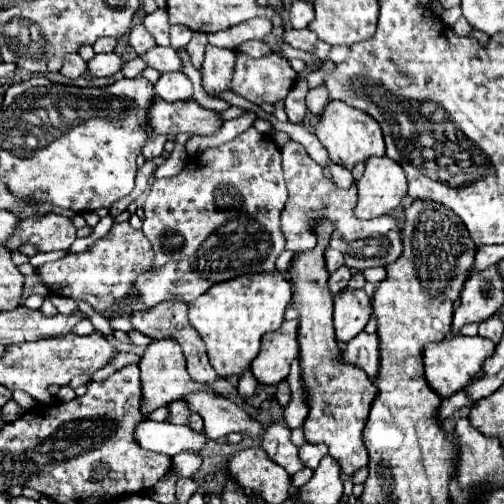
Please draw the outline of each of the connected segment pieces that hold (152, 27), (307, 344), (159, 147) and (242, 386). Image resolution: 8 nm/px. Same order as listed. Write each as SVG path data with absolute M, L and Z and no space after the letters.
M157 9L155 13L145 15L143 23L145 23L145 27L153 33L157 45L163 45L163 47L169 45L169 27L171 27L171 25L169 25L169 21L167 21L167 11L165 11L165 9Z
M321 219L313 225L315 237L319 239L317 247L311 251L303 251L303 253L295 253L287 273L291 275L289 283L293 289L293 303L291 307L299 313L299 359L301 359L301 375L303 375L303 383L305 383L305 391L309 393L309 417L303 425L305 429L305 439L309 443L325 443L329 447L329 455L341 465L343 473L353 475L355 471L363 469L369 465L369 455L363 443L363 427L367 423L369 417L369 409L371 403L375 401L375 393L377 387L373 385L371 379L367 379L367 375L363 375L363 371L359 371L359 367L351 367L349 363L339 363L337 355L339 355L339 347L333 335L333 295L329 293L327 287L327 279L329 279L329 271L327 267L323 267L323 253L327 249L327 241L331 239L331 231L335 227L331 227L329 219Z
M153 135L153 139L143 147L143 157L145 157L147 161L159 157L159 155L163 153L163 145L165 145L165 141L167 141L165 135Z
M243 371L243 375L239 375L239 385L237 385L237 391L241 397L251 397L255 393L255 387L257 387L257 381L255 377L251 375L251 371Z

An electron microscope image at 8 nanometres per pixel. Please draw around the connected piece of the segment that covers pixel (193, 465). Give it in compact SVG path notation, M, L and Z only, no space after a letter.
M179 453L172 457L172 471L177 477L193 477L199 471L201 455L199 453Z

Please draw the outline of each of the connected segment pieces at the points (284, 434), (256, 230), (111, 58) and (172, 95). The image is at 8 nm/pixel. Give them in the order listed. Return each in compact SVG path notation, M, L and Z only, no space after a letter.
M271 425L269 429L265 429L261 447L267 451L267 455L279 463L281 467L285 467L285 471L289 475L295 475L297 471L303 471L305 465L297 455L297 447L291 443L291 431L283 425Z
M247 129L233 141L215 149L203 151L191 159L179 175L153 181L151 191L143 203L145 219L143 233L151 241L155 259L149 271L137 277L133 295L127 301L155 307L161 301L183 301L191 303L205 293L213 283L221 283L245 273L273 271L277 255L285 249L283 231L279 227L279 215L287 201L287 187L281 173L281 153L271 135Z
M99 53L95 55L89 63L87 63L91 75L95 77L107 77L107 75L113 75L119 71L121 67L121 57L115 55L115 53Z
M169 71L161 73L159 81L155 83L155 95L165 101L179 101L193 97L193 85L183 71Z

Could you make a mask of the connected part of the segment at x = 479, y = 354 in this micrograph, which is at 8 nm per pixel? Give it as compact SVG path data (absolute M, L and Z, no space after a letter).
M453 335L451 339L443 339L439 343L429 343L423 351L425 359L425 377L431 389L435 389L443 399L455 395L463 387L469 387L473 383L473 377L481 373L483 363L493 355L495 343L491 339L485 339L481 335L477 337L465 337L465 335Z

